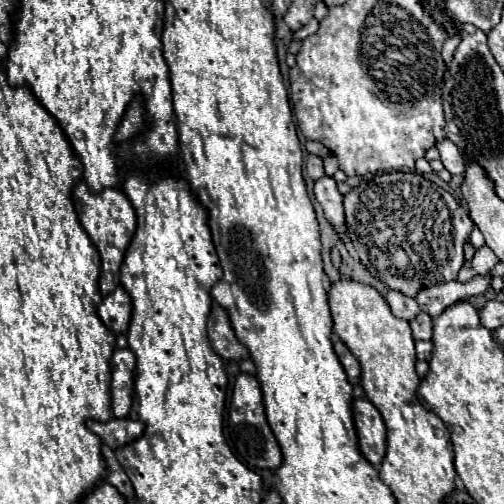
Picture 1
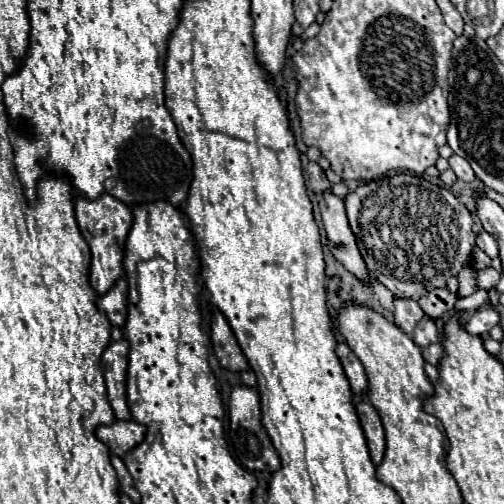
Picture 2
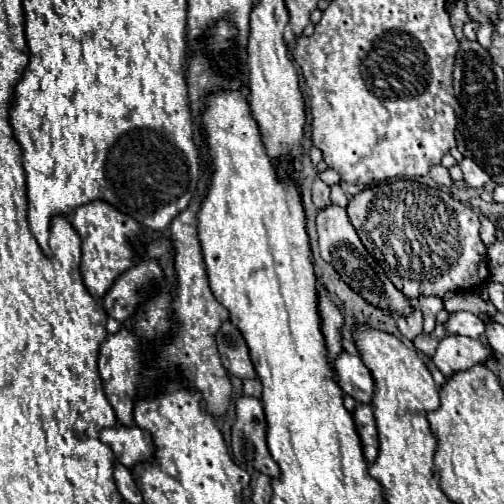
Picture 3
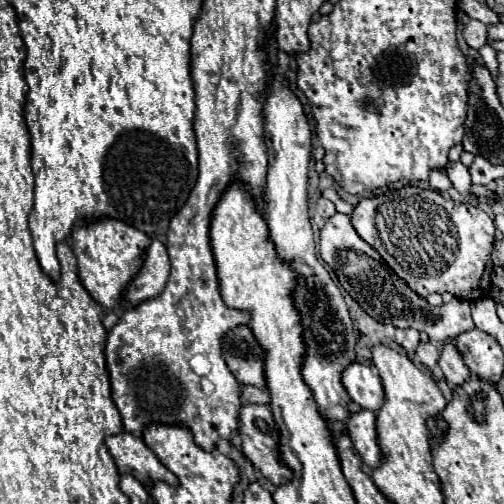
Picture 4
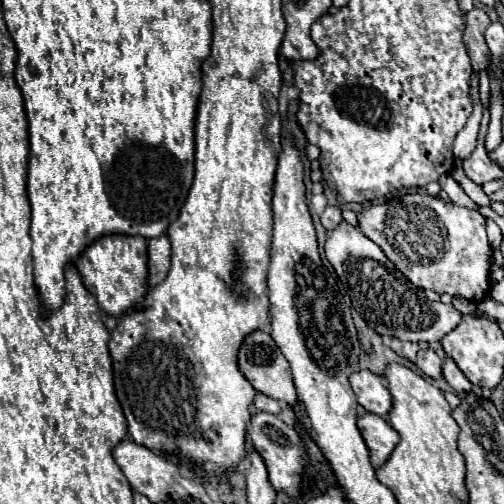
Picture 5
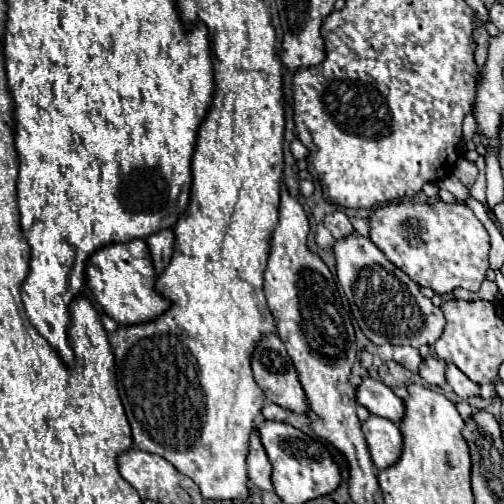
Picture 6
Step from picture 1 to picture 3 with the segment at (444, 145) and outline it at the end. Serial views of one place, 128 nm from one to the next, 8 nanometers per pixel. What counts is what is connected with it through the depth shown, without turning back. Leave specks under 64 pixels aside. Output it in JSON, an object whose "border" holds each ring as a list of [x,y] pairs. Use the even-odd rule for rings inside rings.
{"border":[[[464,158],[462,162],[458,162],[458,166],[464,172],[464,180],[472,186],[472,188],[482,188],[486,182],[490,182],[490,176],[470,158]]]}

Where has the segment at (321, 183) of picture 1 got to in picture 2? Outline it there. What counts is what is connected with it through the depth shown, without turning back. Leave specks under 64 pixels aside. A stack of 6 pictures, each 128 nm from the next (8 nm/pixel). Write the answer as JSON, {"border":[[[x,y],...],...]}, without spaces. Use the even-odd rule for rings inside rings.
{"border":[[[326,190],[318,196],[320,212],[322,212],[322,224],[328,238],[328,248],[332,256],[352,274],[356,276],[364,286],[372,286],[372,272],[366,268],[362,254],[356,246],[356,238],[348,226],[344,200],[334,196],[332,190]]]}

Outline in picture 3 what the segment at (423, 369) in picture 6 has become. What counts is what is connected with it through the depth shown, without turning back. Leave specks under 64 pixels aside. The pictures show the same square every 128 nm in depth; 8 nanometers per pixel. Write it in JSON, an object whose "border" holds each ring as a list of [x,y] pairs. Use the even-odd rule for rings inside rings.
{"border":[[[420,334],[420,336],[414,340],[414,346],[416,346],[416,350],[420,350],[420,352],[424,352],[426,356],[432,358],[434,352],[436,352],[438,340],[432,338],[432,336],[428,336],[428,334]]]}

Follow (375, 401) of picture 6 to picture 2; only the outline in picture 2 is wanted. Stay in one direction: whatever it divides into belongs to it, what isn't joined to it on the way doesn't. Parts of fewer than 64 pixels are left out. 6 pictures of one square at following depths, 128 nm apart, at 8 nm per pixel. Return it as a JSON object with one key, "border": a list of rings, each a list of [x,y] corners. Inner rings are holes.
{"border":[[[338,344],[336,346],[336,354],[342,362],[342,368],[346,372],[346,378],[350,382],[350,388],[352,392],[356,394],[364,394],[366,388],[368,388],[368,378],[366,378],[366,372],[364,372],[364,366],[360,364],[360,360],[356,358],[356,354],[346,346],[346,344]]]}

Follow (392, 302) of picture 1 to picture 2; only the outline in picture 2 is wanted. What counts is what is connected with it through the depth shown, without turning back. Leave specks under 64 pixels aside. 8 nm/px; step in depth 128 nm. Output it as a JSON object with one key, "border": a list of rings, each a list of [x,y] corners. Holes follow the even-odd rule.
{"border":[[[394,300],[394,322],[398,328],[402,328],[406,334],[412,334],[416,324],[424,318],[422,308],[414,300]]]}

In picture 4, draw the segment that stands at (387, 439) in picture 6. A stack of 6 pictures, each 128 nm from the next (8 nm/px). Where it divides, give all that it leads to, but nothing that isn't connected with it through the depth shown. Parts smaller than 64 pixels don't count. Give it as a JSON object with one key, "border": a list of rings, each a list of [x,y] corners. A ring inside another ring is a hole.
{"border":[[[360,410],[358,414],[352,414],[348,420],[348,432],[364,464],[368,468],[378,468],[384,460],[384,454],[378,446],[376,414],[372,410]]]}

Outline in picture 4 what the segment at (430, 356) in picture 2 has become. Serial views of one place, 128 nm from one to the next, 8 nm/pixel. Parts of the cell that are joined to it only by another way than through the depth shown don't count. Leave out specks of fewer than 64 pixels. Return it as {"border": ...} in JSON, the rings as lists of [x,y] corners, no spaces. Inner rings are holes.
{"border":[[[448,342],[440,354],[440,360],[438,360],[442,372],[444,372],[444,378],[448,382],[450,388],[456,388],[460,384],[464,384],[464,380],[470,378],[470,370],[466,368],[462,356],[458,354],[458,350],[454,348],[452,342]]]}

